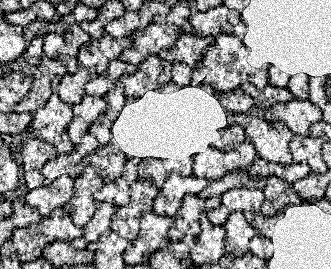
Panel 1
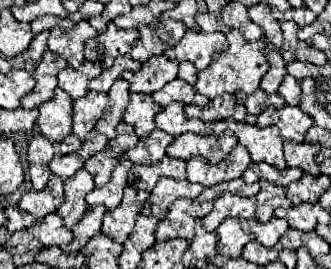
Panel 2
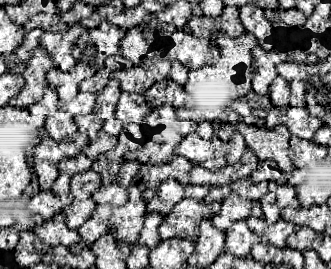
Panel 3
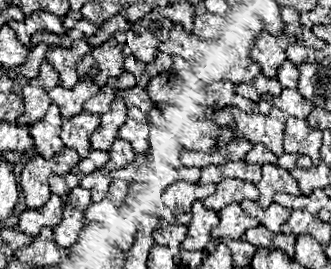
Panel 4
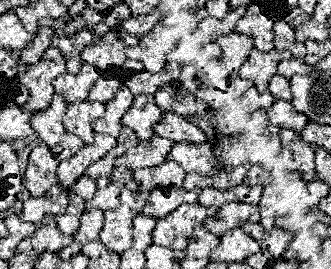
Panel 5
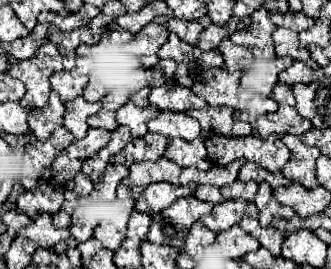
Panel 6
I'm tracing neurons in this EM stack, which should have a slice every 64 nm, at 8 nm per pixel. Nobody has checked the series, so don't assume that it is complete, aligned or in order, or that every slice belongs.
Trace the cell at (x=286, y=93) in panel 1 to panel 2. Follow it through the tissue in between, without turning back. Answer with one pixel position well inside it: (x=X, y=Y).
(x=258, y=101)

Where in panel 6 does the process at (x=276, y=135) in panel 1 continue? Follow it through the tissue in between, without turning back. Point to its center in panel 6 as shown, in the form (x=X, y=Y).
(x=272, y=154)

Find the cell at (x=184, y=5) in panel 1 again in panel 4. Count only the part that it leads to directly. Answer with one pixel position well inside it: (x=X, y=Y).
(x=182, y=13)

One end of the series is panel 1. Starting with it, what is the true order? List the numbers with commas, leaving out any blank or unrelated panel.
1, 2, 3, 4, 5, 6

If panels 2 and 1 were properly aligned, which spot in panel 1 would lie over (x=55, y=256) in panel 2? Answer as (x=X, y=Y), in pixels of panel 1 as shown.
(x=62, y=252)

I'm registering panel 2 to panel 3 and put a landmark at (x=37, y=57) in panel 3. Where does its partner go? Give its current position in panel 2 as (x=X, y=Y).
(x=45, y=57)

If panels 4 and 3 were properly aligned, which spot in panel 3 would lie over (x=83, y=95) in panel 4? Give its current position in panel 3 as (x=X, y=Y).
(x=77, y=77)

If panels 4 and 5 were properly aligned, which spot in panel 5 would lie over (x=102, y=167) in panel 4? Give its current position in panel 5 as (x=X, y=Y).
(x=108, y=154)

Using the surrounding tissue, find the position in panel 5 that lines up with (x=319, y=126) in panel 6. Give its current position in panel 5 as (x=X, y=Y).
(x=315, y=121)

